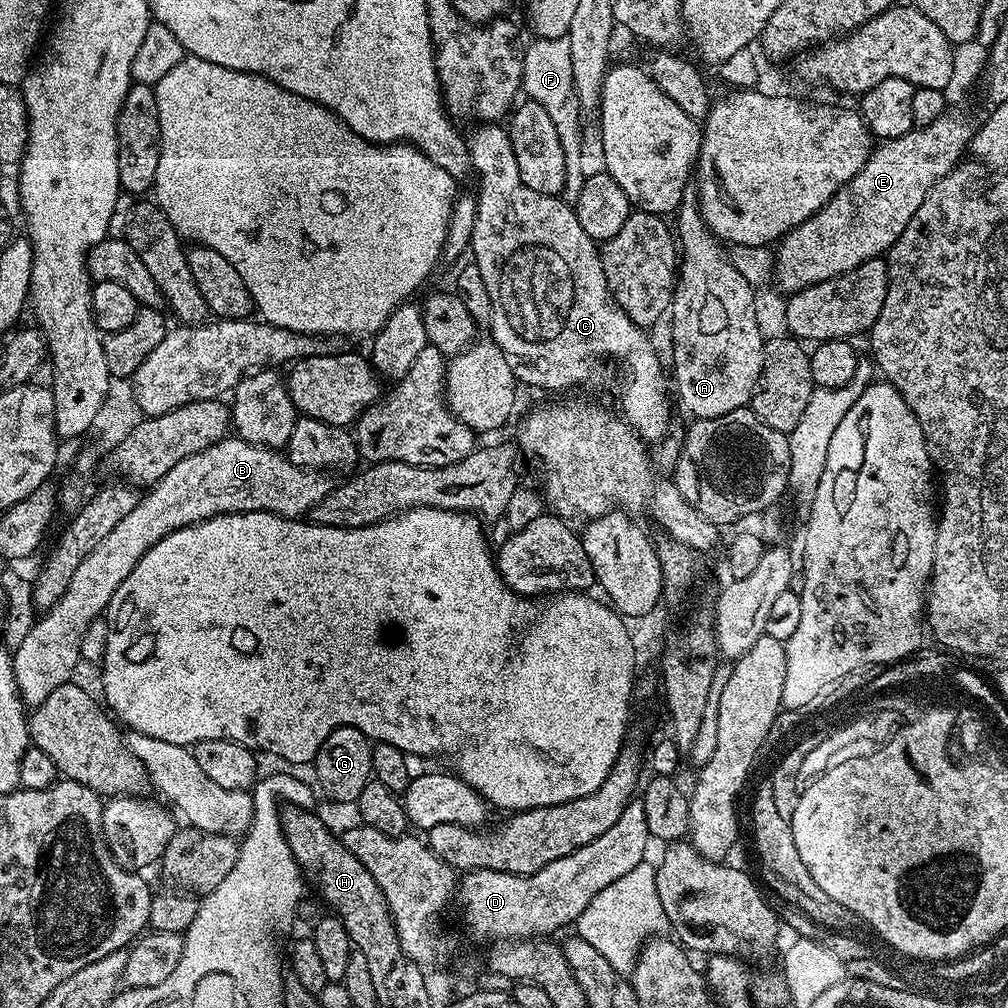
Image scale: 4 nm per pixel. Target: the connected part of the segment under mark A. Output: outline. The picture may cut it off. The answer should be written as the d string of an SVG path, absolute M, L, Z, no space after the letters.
M688 190L684 193L684 201L680 204L680 207L678 211L675 213L674 219L677 220L677 224L674 224L675 231L678 233L678 244L679 247L682 249L682 259L679 261L678 264L678 275L676 277L676 291L672 293L672 306L670 309L670 320L672 316L672 352L674 355L676 355L676 388L674 384L674 392L676 395L676 392L678 395L680 395L680 404L682 407L685 408L686 411L689 412L689 417L698 419L698 420L705 420L706 418L718 418L722 414L730 414L730 410L738 410L739 408L745 407L751 401L752 394L756 390L756 383L760 380L760 371L762 370L762 362L764 361L764 342L766 339L765 333L760 333L760 324L758 321L756 321L756 296L757 294L754 291L753 286L746 280L745 277L742 276L734 268L734 266L731 264L729 260L729 253L726 251L725 245L721 243L721 241L716 239L716 235L713 234L711 230L708 229L708 226L704 219L702 218L702 214L700 213L700 205L698 203L698 196L695 191Z

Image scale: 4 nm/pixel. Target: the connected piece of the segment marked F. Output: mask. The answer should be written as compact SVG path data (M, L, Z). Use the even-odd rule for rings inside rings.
M567 38L533 39L529 48L523 49L524 82L522 92L525 97L546 109L546 114L554 122L558 142L562 142L562 154L566 154L566 182L563 199L575 202L582 194L586 169L584 169L584 144L580 141L580 116L582 109L575 92L573 63L571 62L570 42Z

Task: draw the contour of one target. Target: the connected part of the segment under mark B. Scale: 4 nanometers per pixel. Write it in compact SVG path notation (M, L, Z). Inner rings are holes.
M225 438L214 446L202 450L198 454L190 454L166 470L166 474L157 484L151 485L148 492L137 499L134 510L94 546L86 558L74 570L74 578L70 578L70 586L66 586L66 594L52 607L47 609L37 619L30 634L22 641L22 646L14 651L12 665L14 666L14 678L20 691L20 699L29 709L37 708L58 686L69 683L76 672L76 667L81 667L80 651L82 650L82 634L86 634L86 626L90 626L92 620L101 619L105 615L110 598L126 582L126 578L132 574L134 566L151 550L164 536L172 535L179 528L190 528L203 520L215 520L227 512L272 512L278 518L304 518L312 511L312 507L334 487L331 475L320 470L309 470L294 466L283 451L274 448L263 448L261 444L251 444L239 438Z

